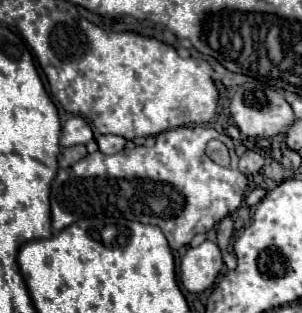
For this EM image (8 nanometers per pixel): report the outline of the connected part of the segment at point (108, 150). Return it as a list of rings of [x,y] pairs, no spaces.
[[[102,135],[98,139],[98,147],[102,153],[106,155],[112,155],[112,153],[118,153],[126,147],[126,139],[124,137],[118,137],[118,135]]]

